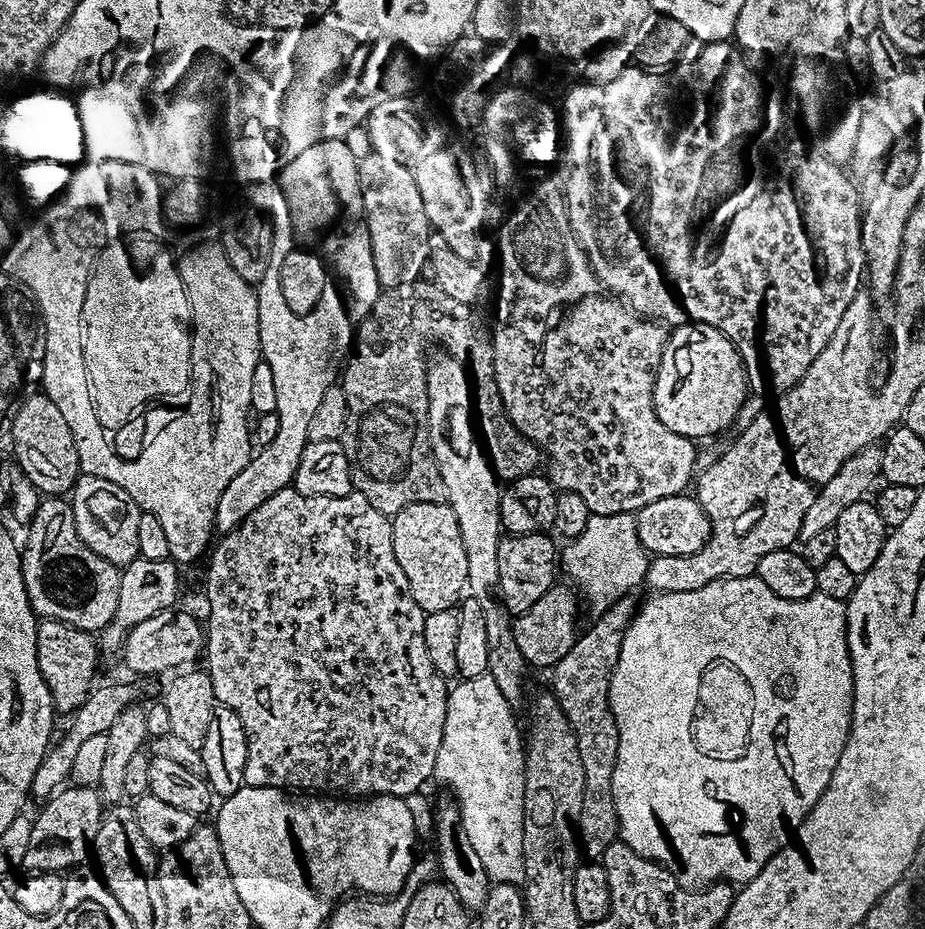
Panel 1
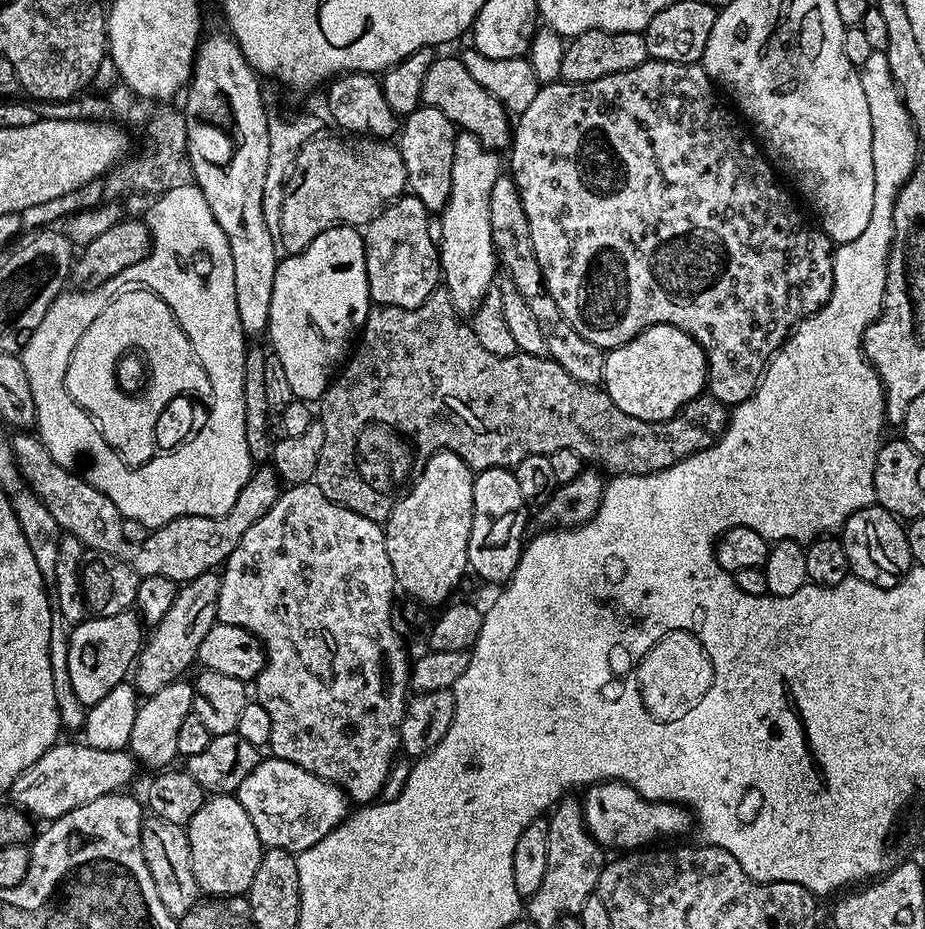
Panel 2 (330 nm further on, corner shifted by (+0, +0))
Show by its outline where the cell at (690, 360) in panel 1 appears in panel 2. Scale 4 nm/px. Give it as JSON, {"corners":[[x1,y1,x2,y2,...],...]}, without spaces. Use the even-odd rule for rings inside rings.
{"corners":[[655,324,604,357,602,387,618,406,634,418,669,420,705,391,708,359,699,342,669,324]]}

